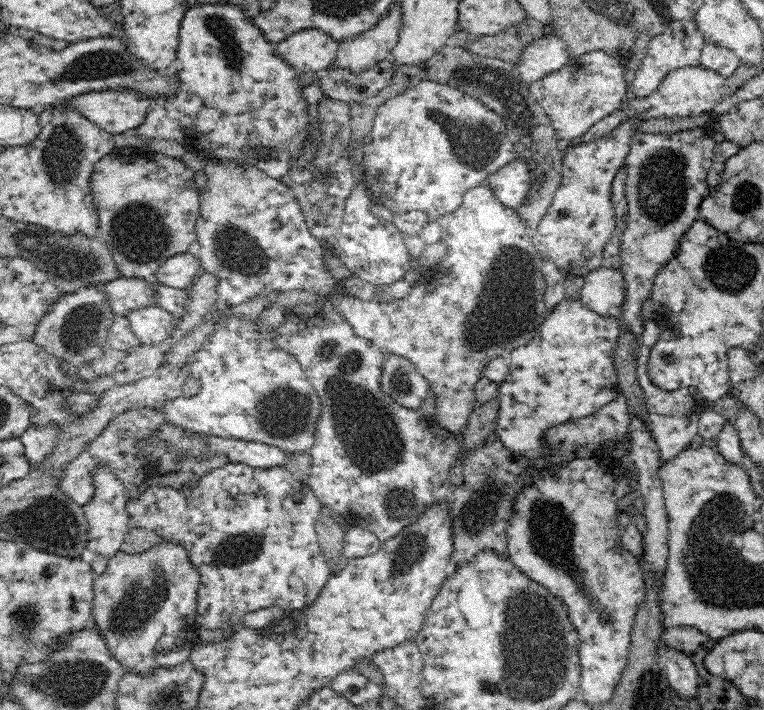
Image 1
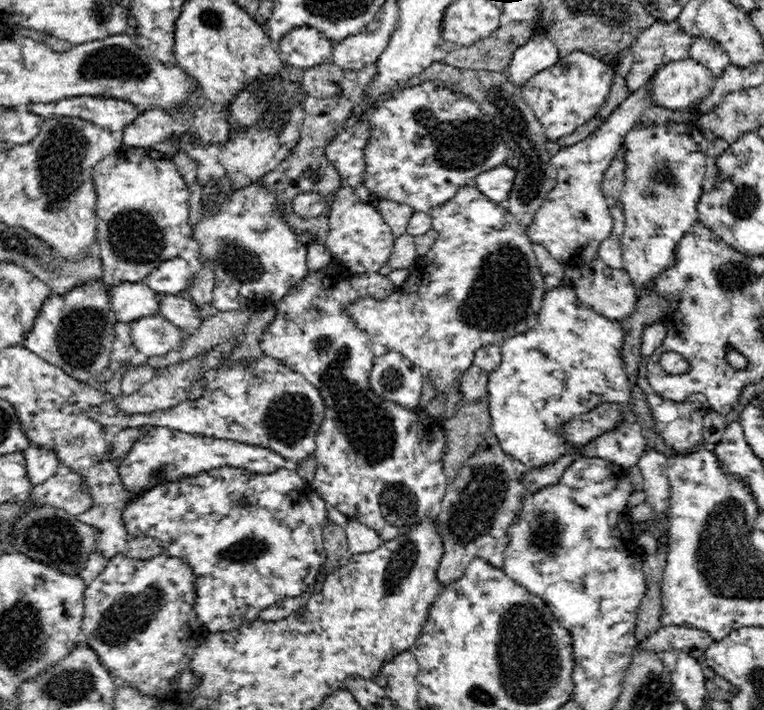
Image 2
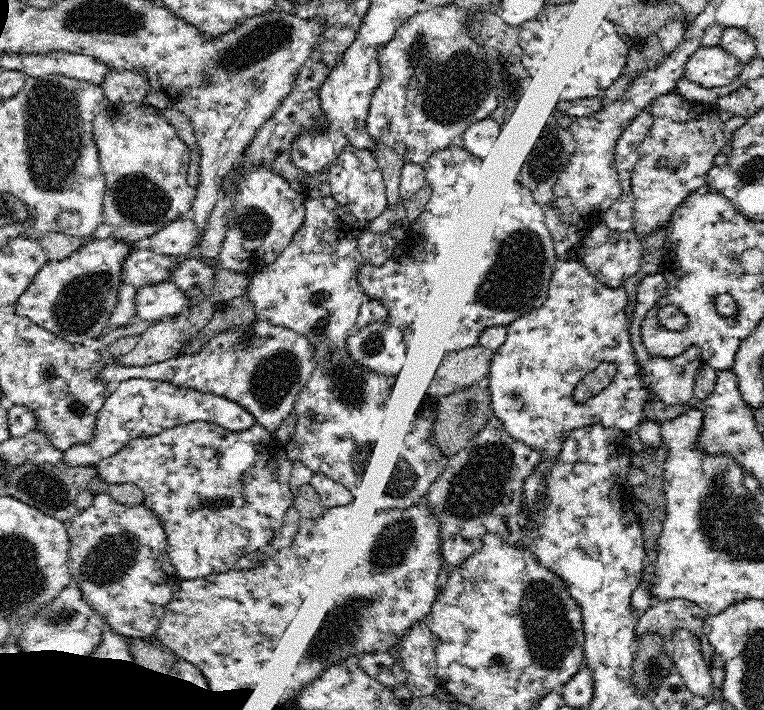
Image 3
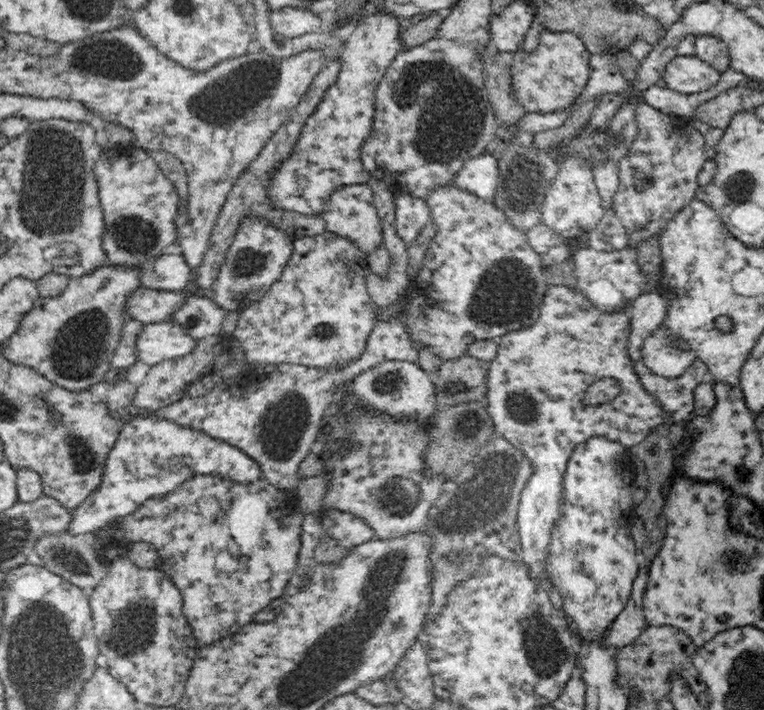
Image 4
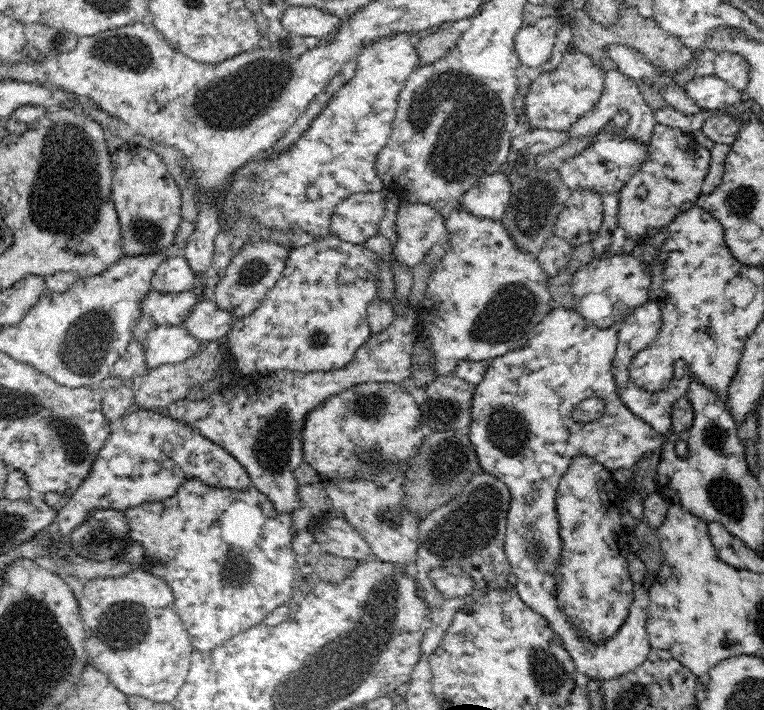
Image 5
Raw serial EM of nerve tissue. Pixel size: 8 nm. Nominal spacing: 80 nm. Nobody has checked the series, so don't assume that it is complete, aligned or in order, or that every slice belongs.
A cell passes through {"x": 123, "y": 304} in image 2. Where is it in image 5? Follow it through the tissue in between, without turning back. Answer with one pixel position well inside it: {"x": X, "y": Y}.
{"x": 164, "y": 310}

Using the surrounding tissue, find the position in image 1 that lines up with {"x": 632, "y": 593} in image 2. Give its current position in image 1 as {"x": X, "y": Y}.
{"x": 629, "y": 595}

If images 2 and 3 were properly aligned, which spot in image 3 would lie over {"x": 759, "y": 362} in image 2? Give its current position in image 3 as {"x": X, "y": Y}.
{"x": 754, "y": 314}

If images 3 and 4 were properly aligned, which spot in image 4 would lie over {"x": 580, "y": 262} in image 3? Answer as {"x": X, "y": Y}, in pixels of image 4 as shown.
{"x": 570, "y": 284}

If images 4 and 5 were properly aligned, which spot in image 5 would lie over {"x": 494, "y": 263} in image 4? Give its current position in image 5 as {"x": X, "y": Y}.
{"x": 499, "y": 283}

